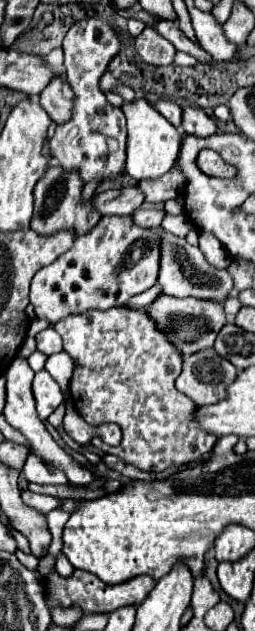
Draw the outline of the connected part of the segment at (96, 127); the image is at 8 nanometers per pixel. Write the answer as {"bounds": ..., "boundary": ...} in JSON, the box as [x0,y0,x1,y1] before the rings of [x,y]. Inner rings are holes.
{"bounds":[48,18,126,182],"boundary":[[[84,18],[76,22],[62,42],[64,66],[68,84],[72,86],[74,98],[74,114],[70,122],[56,126],[54,136],[48,140],[50,152],[60,160],[64,170],[78,168],[80,178],[90,182],[94,178],[114,180],[124,172],[126,166],[126,116],[120,108],[108,104],[104,92],[98,82],[106,72],[110,60],[120,52],[120,40],[112,26],[102,18]],[[74,130],[72,138],[66,138]],[[66,138],[66,144],[62,144]]]}

